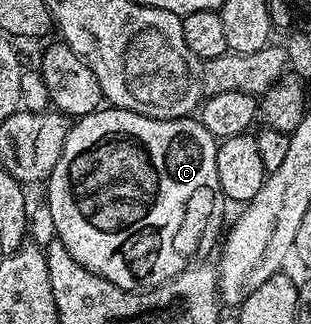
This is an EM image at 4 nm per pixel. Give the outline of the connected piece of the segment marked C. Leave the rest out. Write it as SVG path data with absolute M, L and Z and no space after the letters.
M101 108L87 114L84 118L75 119L71 123L66 144L62 148L62 156L58 156L58 164L54 164L54 172L46 179L48 186L48 214L52 217L52 226L56 229L55 237L64 245L66 252L82 264L90 272L110 280L110 284L118 284L123 290L146 290L162 285L166 280L178 276L197 259L204 260L212 249L218 246L221 237L220 225L224 222L224 206L226 199L218 184L218 160L216 159L217 139L195 117L180 119L151 119L150 116L139 115L138 112L115 108Z

